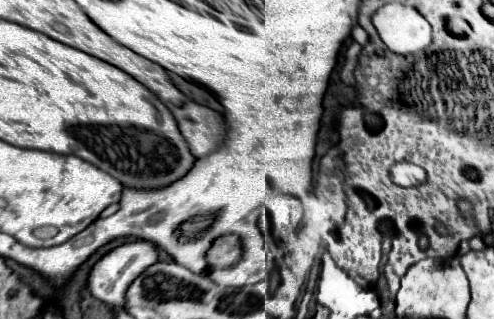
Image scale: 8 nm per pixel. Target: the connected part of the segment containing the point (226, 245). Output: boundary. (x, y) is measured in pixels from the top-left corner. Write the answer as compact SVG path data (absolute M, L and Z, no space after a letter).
M225 235L213 243L213 247L207 253L207 261L211 269L223 269L241 259L239 241L235 235Z

